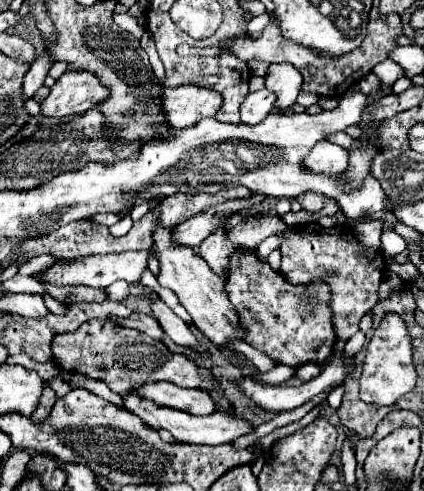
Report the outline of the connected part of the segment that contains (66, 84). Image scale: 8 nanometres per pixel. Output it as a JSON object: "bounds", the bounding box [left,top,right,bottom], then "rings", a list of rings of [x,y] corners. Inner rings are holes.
{"bounds":[41,71,109,117],"rings":[[[67,71],[57,79],[49,97],[41,103],[45,117],[83,115],[107,99],[109,89],[87,71]]]}

